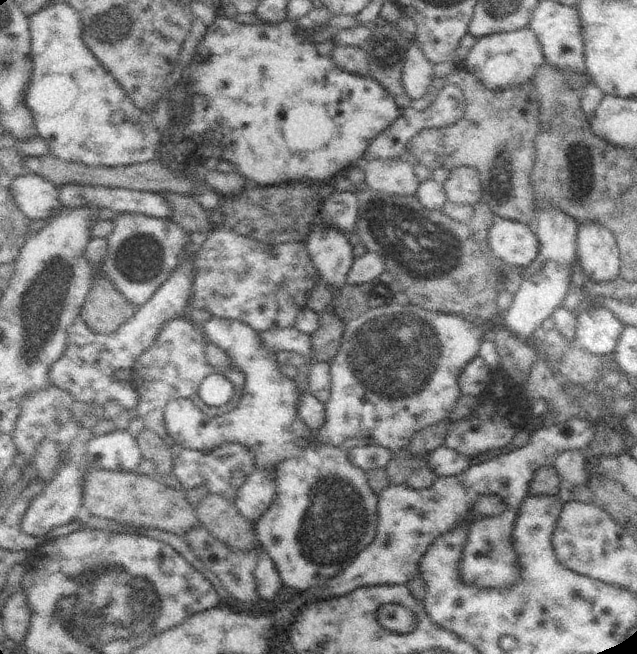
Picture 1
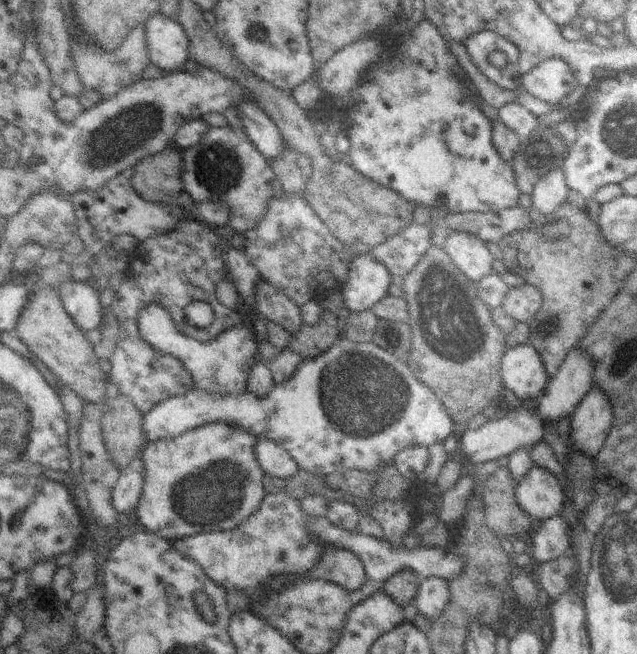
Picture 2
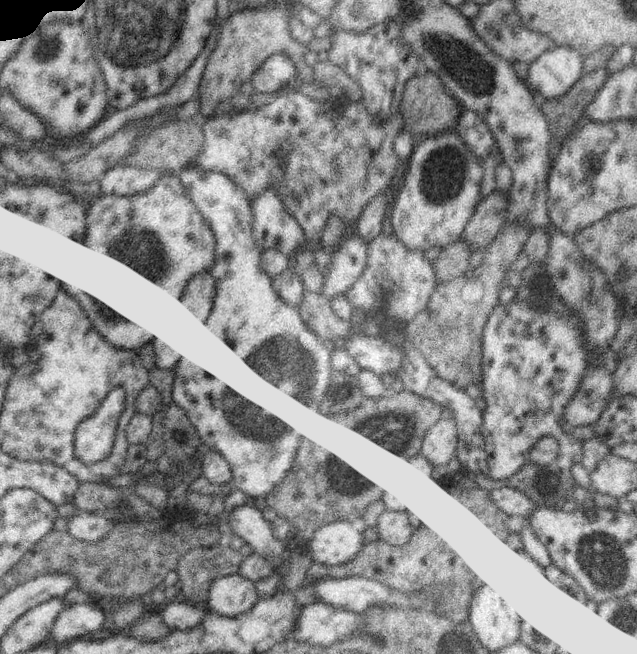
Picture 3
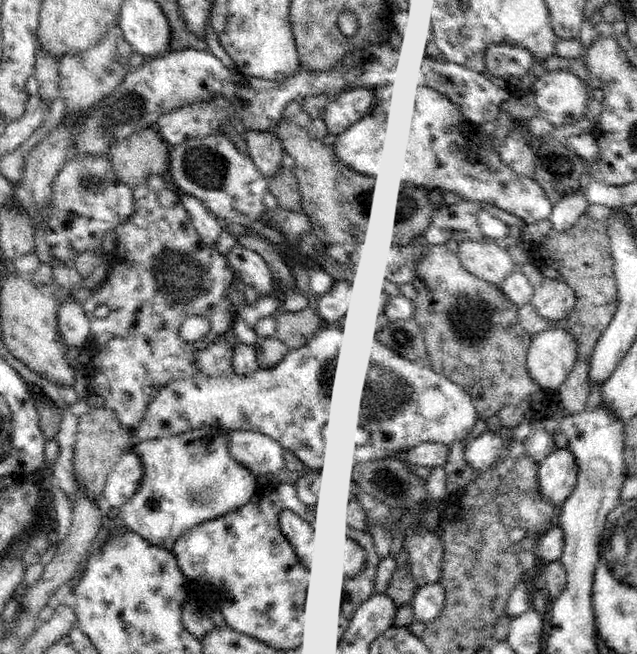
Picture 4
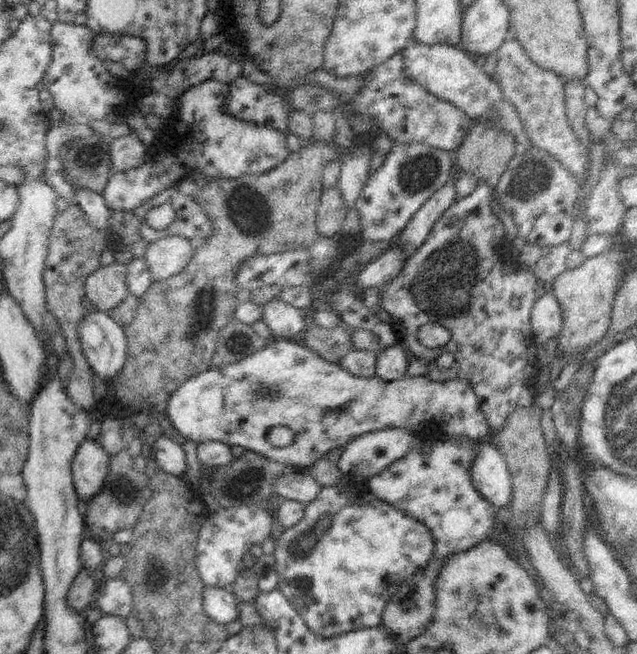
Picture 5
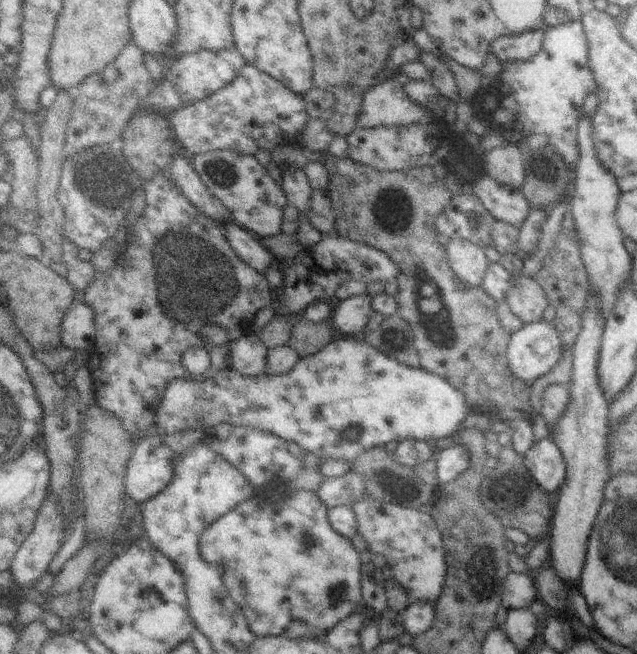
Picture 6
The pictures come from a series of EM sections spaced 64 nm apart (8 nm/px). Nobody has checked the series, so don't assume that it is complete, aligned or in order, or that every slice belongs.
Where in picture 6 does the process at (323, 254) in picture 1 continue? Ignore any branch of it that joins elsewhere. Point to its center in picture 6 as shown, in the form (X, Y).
(352, 315)

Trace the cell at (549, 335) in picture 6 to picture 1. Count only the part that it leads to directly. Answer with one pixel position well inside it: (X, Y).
(517, 244)

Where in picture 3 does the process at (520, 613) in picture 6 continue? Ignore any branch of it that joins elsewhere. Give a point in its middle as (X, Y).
(77, 621)

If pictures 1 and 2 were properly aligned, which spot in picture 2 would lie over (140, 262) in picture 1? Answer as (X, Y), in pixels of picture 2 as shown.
(216, 167)

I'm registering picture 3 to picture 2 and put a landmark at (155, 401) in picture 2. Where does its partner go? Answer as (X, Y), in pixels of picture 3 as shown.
(216, 168)

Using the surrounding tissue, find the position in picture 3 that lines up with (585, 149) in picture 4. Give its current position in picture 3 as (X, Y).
(568, 506)

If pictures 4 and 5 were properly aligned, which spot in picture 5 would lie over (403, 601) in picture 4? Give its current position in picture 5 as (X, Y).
(243, 597)

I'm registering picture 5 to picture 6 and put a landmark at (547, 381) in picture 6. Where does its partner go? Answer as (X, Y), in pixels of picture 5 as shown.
(86, 370)

